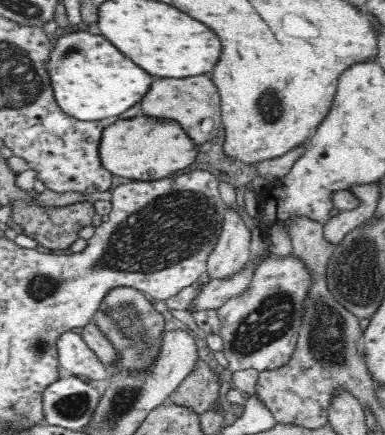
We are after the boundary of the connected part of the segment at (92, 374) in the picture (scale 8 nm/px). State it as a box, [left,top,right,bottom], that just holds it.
[58,332,110,380]

